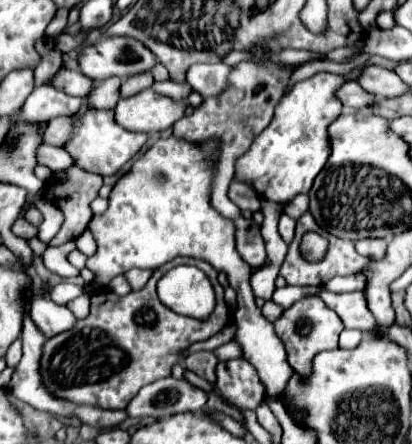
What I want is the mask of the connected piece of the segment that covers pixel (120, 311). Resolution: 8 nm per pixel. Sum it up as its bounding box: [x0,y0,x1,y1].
[41,257,231,409]

